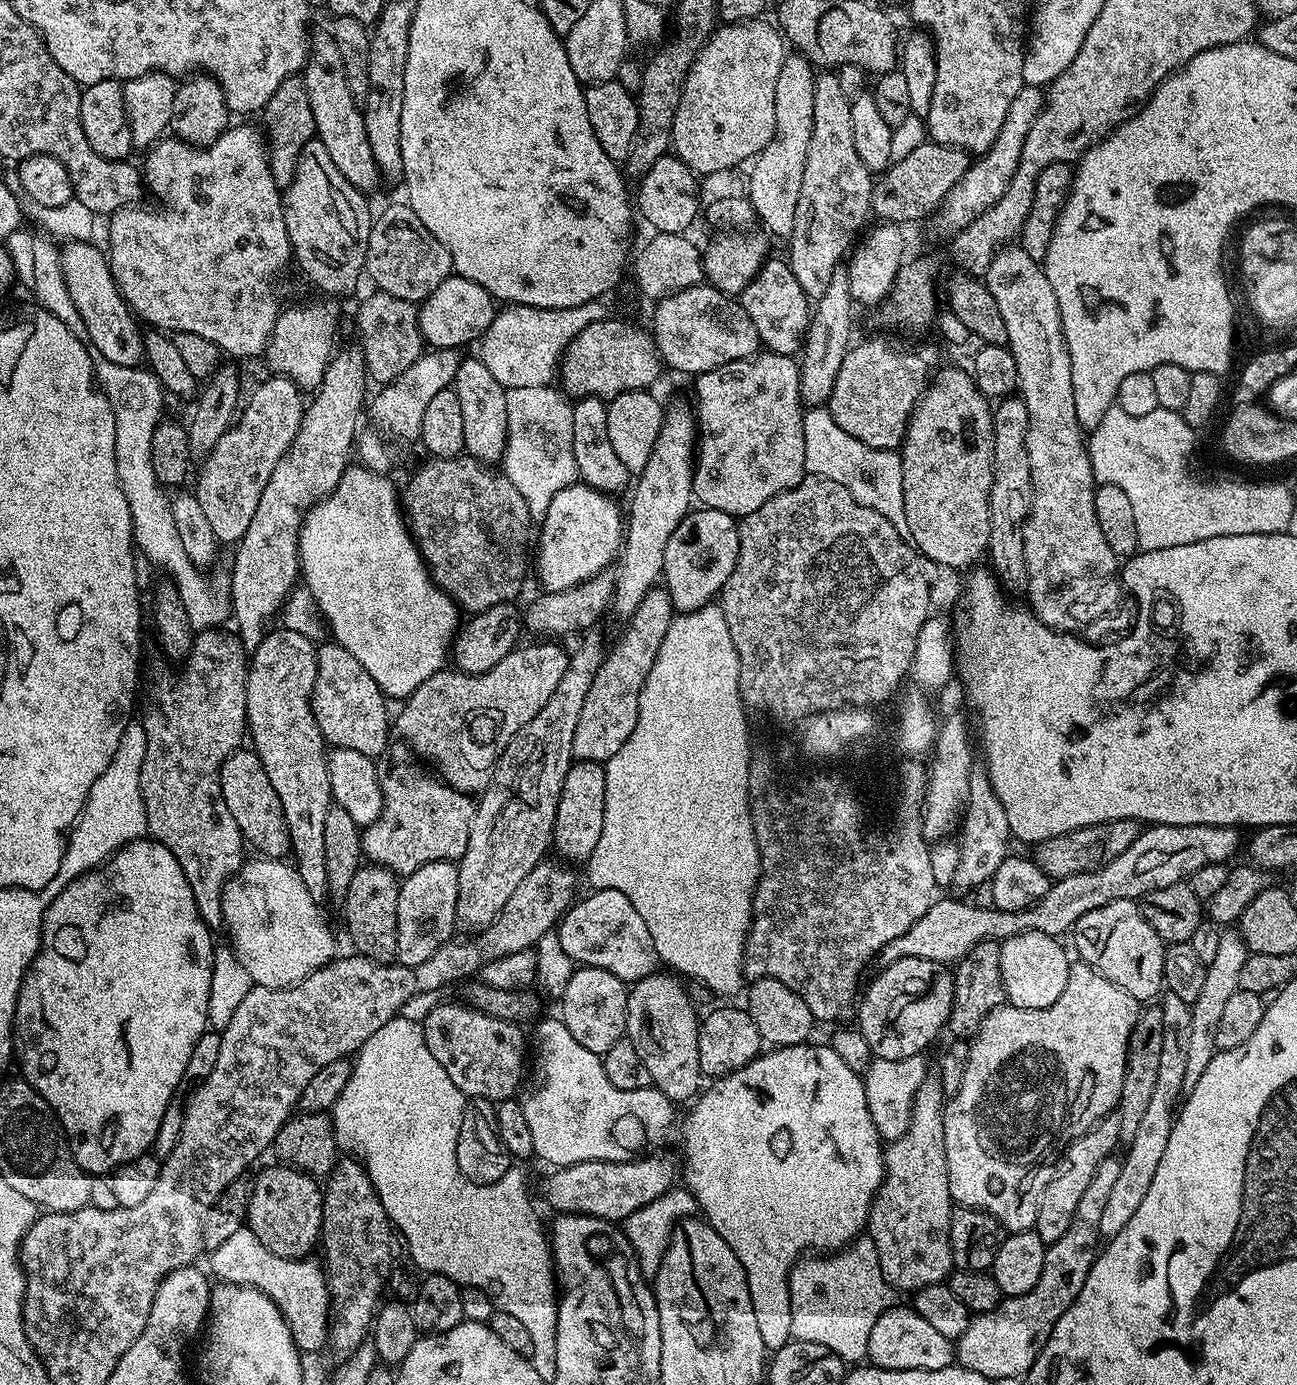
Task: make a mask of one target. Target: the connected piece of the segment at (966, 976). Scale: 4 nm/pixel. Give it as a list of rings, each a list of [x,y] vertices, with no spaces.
[[[984,940],[978,946],[974,946],[962,957],[955,961],[952,981],[954,982],[954,1002],[950,1006],[950,1018],[946,1028],[957,1040],[968,1040],[975,1036],[982,1026],[982,1022],[995,1009],[1005,1003],[1006,997],[1002,986],[1002,954],[1000,953],[1001,941]]]

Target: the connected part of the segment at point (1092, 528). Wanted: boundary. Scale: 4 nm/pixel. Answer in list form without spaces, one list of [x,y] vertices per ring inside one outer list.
[[[1019,246],[1001,248],[988,263],[982,279],[988,285],[990,294],[994,294],[994,302],[998,302],[998,311],[1006,321],[1006,347],[1014,354],[1014,366],[1018,366],[1018,395],[1026,402],[1028,415],[1026,454],[1030,458],[1032,505],[1024,527],[1028,571],[1027,603],[1031,612],[1045,626],[1060,632],[1064,628],[1076,628],[1076,620],[1080,620],[1080,616],[1088,620],[1092,604],[1084,604],[1084,596],[1092,596],[1092,592],[1096,592],[1096,580],[1100,580],[1100,576],[1118,575],[1118,558],[1114,550],[1110,550],[1106,537],[1098,527],[1098,514],[1094,514],[1094,494],[1098,485],[1090,466],[1085,429],[1078,422],[1078,414],[1074,414],[1070,354],[1066,350],[1064,327],[1058,310],[1058,298],[1054,298],[1054,286],[1050,286],[1041,261],[1030,258],[1030,254],[1026,254]]]

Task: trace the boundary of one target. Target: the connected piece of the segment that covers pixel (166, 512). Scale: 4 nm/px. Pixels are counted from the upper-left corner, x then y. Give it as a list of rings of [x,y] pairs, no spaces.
[[[99,354],[93,355],[92,366],[96,370],[100,389],[110,402],[110,410],[114,410],[114,456],[118,466],[118,482],[122,482],[122,494],[126,494],[126,502],[130,502],[132,539],[135,547],[141,557],[148,556],[150,563],[157,564],[169,572],[165,573],[175,584],[193,629],[211,629],[215,620],[229,619],[232,611],[229,585],[216,584],[211,588],[204,581],[205,573],[197,568],[194,562],[190,562],[186,549],[178,538],[178,526],[174,526],[169,497],[158,478],[154,478],[152,439],[154,430],[165,415],[166,389],[155,374],[144,366],[120,366],[118,362],[110,362]]]

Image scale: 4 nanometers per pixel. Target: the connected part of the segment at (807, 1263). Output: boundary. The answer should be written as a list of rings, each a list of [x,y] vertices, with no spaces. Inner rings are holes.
[[[864,1234],[847,1248],[821,1257],[801,1259],[789,1272],[791,1337],[825,1345],[846,1362],[863,1361],[868,1355],[874,1322],[894,1304],[894,1290],[882,1274],[878,1250]]]

